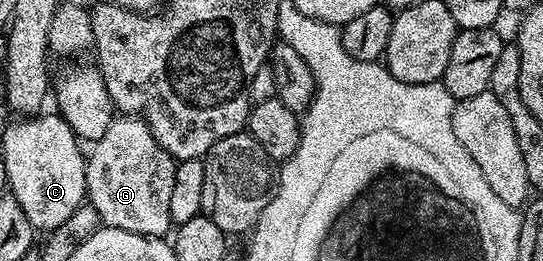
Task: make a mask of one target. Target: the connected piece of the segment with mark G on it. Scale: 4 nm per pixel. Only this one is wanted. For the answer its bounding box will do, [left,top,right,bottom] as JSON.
[86,116,177,238]

